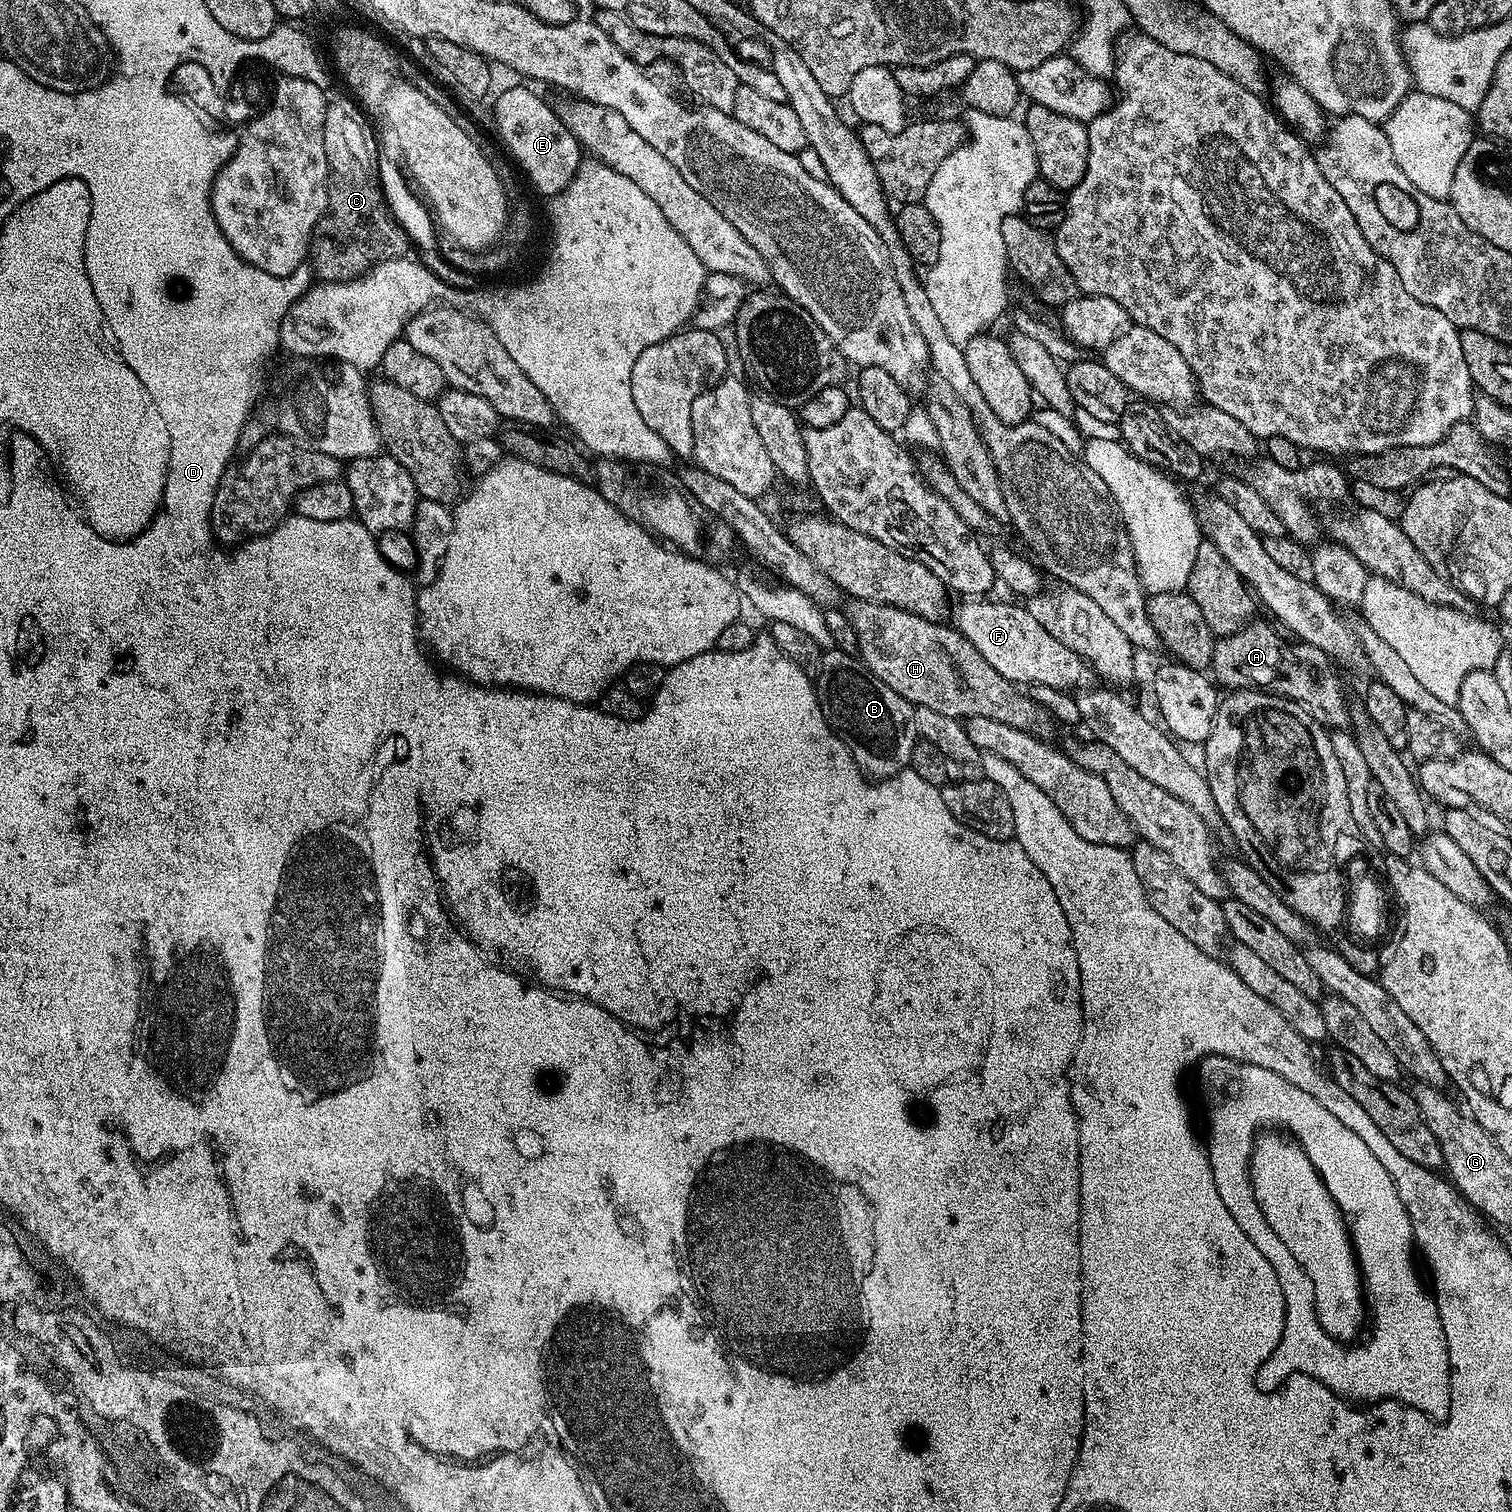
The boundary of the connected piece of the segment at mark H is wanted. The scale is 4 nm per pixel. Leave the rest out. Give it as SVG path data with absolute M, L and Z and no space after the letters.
M855 598L847 602L846 615L858 638L859 659L894 694L902 694L916 708L934 710L961 722L970 718L994 718L994 722L1006 722L1006 726L1014 726L1014 730L1022 730L1040 740L1051 739L1055 734L1058 724L1051 713L1011 680L1002 678L955 627L923 620L889 604Z

